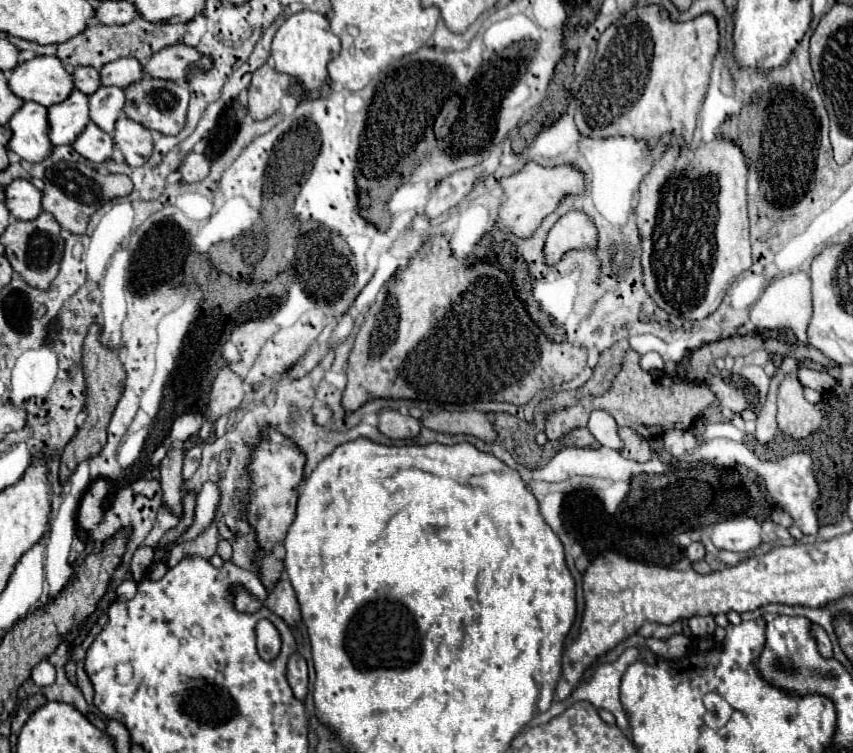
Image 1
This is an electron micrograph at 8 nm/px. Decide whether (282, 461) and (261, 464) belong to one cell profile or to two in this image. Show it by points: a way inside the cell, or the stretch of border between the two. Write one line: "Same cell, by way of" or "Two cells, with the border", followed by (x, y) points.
Same cell, by way of (272, 461)

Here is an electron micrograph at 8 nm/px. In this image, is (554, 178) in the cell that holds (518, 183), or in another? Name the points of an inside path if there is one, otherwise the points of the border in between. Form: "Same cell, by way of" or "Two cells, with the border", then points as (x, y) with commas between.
Same cell, by way of (536, 181)

